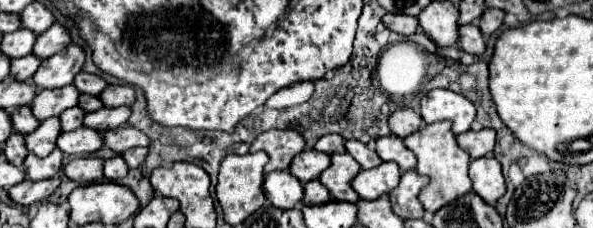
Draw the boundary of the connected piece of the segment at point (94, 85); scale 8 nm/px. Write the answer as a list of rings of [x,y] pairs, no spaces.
[[[77,73],[75,79],[73,79],[73,85],[79,89],[79,93],[89,93],[89,95],[99,95],[101,89],[107,85],[101,77],[97,75],[91,75],[91,73]]]

